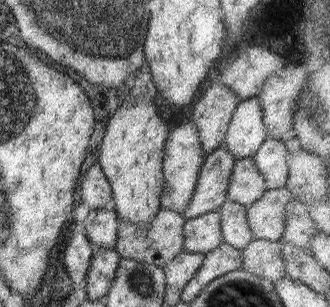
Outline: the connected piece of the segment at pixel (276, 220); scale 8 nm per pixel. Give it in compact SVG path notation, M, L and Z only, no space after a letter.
M282 187L268 189L246 210L246 219L255 239L280 242L285 230L285 207L294 196Z

